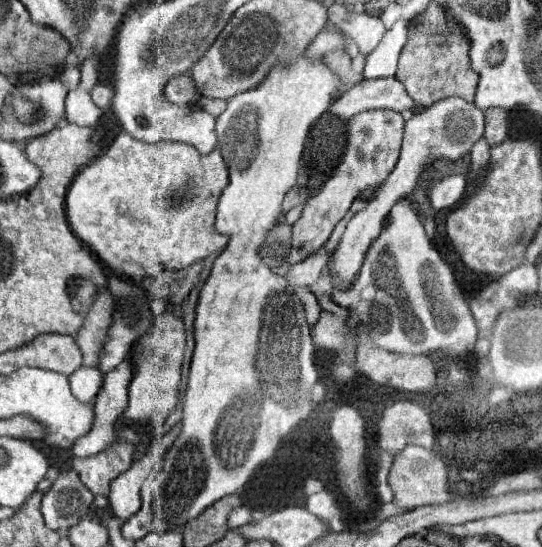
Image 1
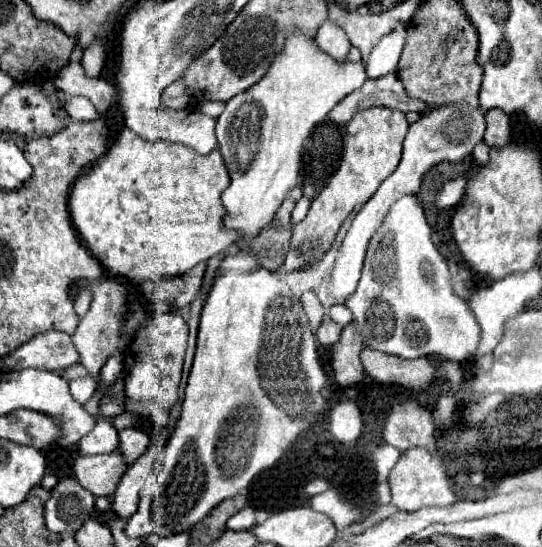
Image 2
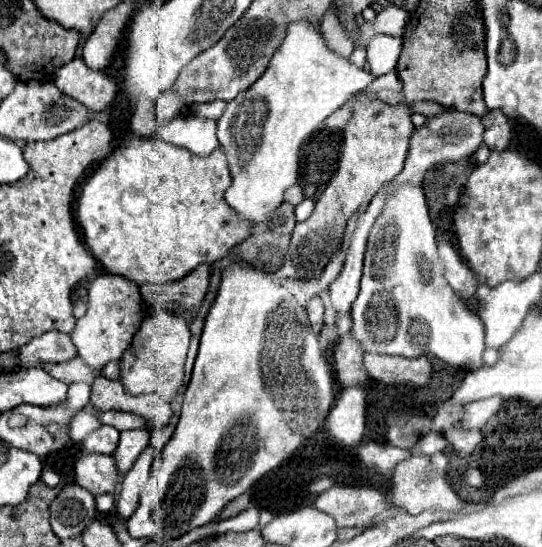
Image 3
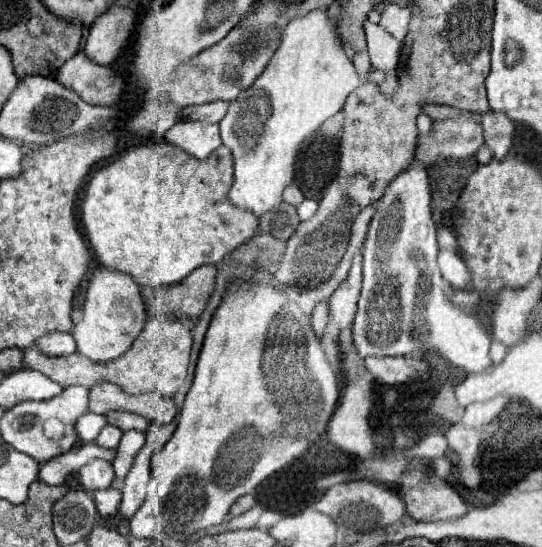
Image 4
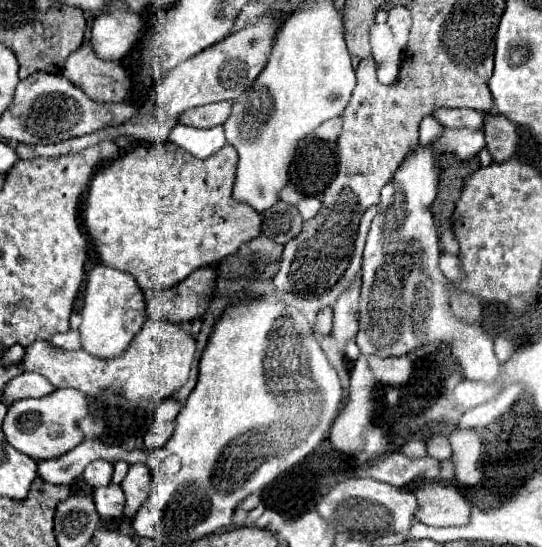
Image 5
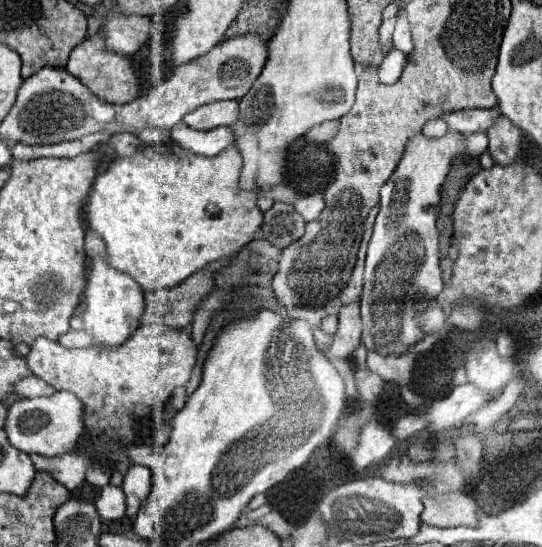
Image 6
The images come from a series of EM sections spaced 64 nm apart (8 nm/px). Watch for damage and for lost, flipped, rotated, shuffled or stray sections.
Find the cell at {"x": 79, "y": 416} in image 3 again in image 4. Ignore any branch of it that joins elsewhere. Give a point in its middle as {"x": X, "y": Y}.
{"x": 89, "y": 426}

